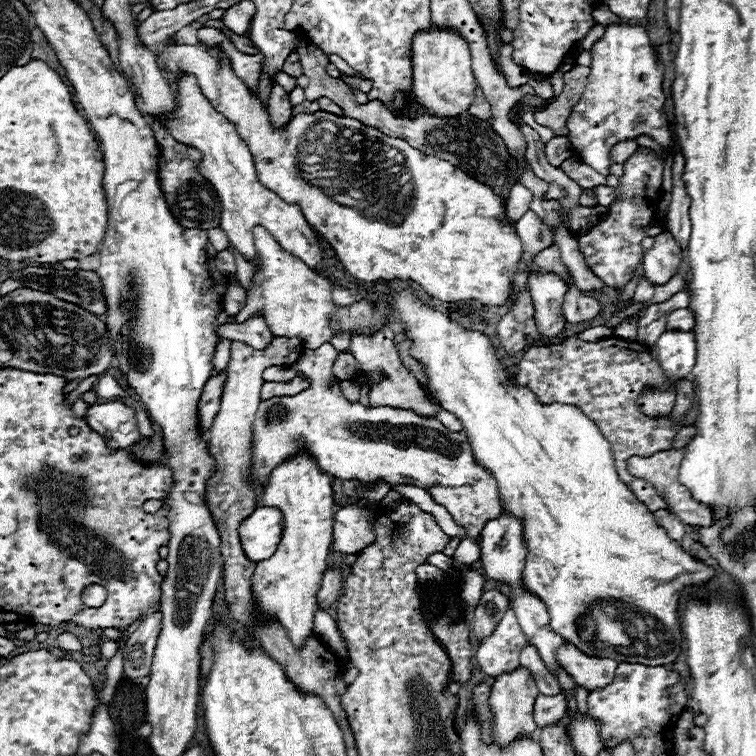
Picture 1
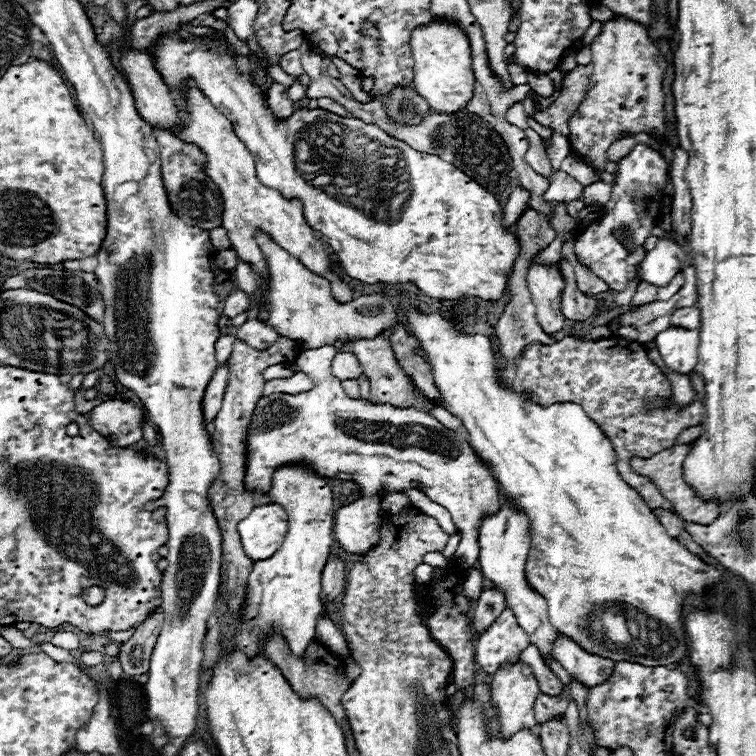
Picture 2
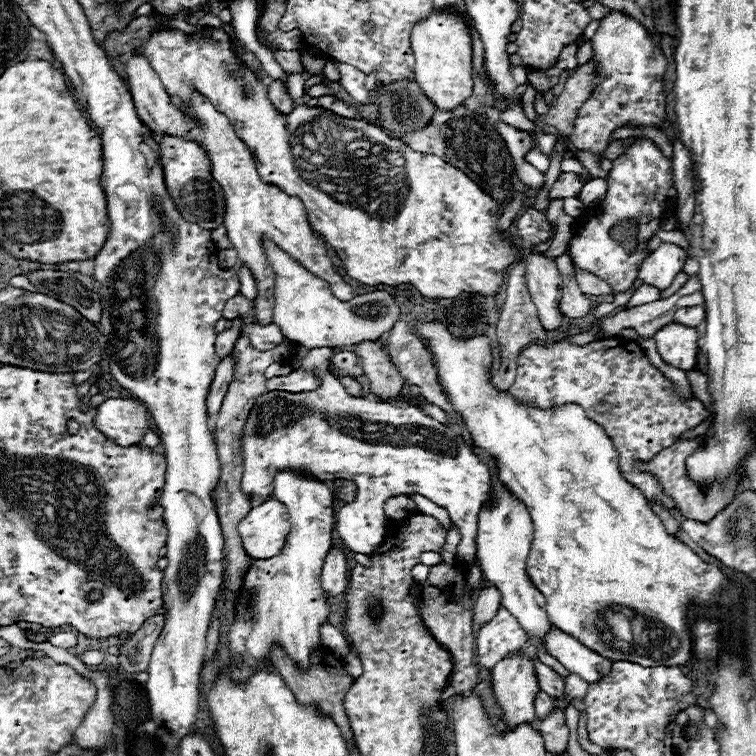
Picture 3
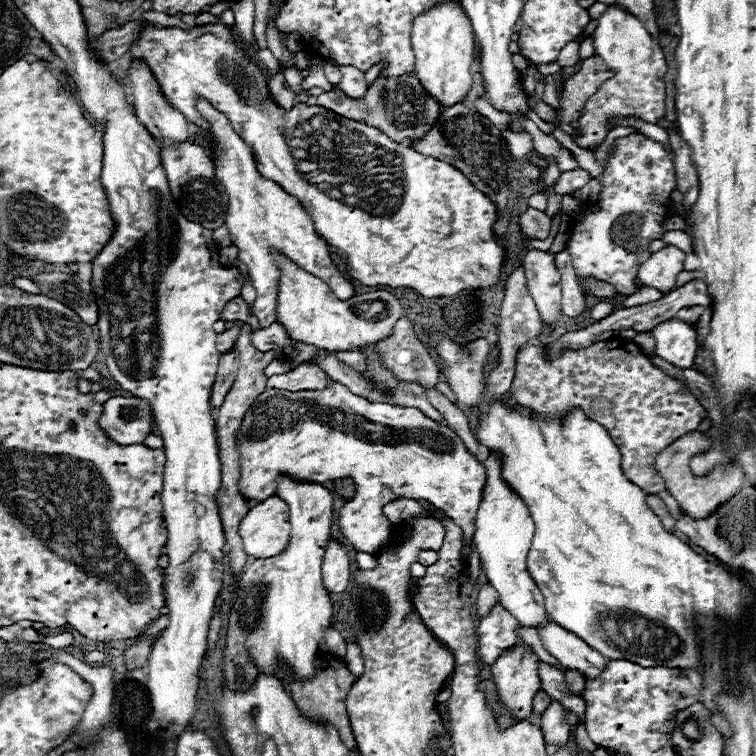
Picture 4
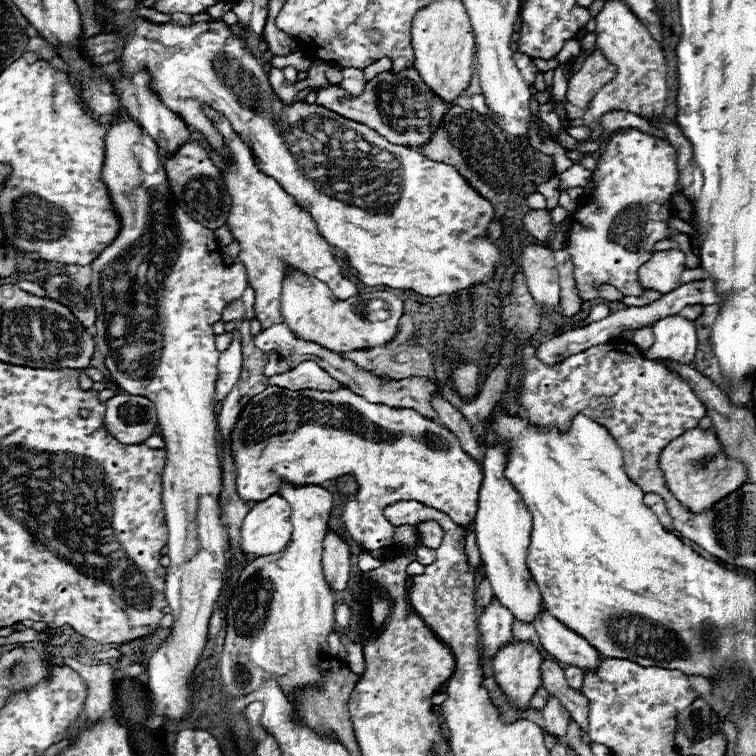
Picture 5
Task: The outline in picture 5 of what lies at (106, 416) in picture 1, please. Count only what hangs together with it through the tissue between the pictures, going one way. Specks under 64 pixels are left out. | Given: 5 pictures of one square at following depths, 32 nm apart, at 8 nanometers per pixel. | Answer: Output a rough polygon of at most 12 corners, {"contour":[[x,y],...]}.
{"contour":[[144,396],[106,402],[102,424],[118,442],[140,444],[156,430]]}

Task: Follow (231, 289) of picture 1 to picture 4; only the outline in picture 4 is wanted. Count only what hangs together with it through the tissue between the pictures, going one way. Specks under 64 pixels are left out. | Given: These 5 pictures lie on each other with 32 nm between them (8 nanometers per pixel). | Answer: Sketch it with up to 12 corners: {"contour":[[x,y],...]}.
{"contour":[[242,296],[226,304],[222,320],[242,321],[253,330],[259,320],[250,319],[248,304]]}

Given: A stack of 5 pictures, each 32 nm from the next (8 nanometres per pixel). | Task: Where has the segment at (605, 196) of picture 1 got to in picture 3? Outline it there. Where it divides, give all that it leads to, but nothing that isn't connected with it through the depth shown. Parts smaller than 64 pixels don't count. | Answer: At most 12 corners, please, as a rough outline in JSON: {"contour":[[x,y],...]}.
{"contour":[[602,178],[588,182],[580,192],[584,206],[602,202],[608,184]]}

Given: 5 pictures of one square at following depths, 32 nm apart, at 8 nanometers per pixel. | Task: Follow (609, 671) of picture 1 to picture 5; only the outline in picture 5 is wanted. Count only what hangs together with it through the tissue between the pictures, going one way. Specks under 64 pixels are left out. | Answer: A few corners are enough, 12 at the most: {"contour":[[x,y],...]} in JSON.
{"contour":[[542,612],[534,628],[558,662],[596,670],[602,662],[582,636]]}

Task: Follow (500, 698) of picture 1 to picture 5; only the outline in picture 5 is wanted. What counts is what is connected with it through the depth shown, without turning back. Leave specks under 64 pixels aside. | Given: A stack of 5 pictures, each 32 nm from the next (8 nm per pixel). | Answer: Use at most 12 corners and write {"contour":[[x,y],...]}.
{"contour":[[528,642],[500,648],[494,680],[524,714],[542,686],[542,656]]}

